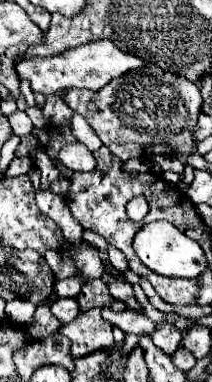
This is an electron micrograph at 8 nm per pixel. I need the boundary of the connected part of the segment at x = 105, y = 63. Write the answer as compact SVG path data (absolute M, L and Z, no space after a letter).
M104 39L104 41L94 41L94 43L86 43L86 45L74 47L74 49L68 49L66 53L56 55L56 57L34 57L34 59L20 61L16 65L16 73L18 73L18 77L28 79L32 83L34 91L40 91L46 95L46 105L44 105L42 113L46 125L54 125L54 123L60 123L60 121L72 117L72 109L62 99L56 97L58 91L80 89L80 87L86 87L90 91L98 91L104 85L108 85L112 79L120 77L122 73L140 69L144 65L148 65L148 63L142 61L140 57L124 53L112 41Z

